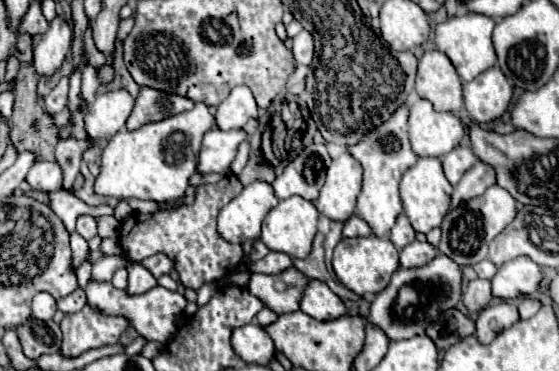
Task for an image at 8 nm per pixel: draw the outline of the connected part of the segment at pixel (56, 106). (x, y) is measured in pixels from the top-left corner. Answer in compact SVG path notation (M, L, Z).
M62 76L58 86L44 98L44 106L48 110L48 114L58 114L68 106L68 78Z

